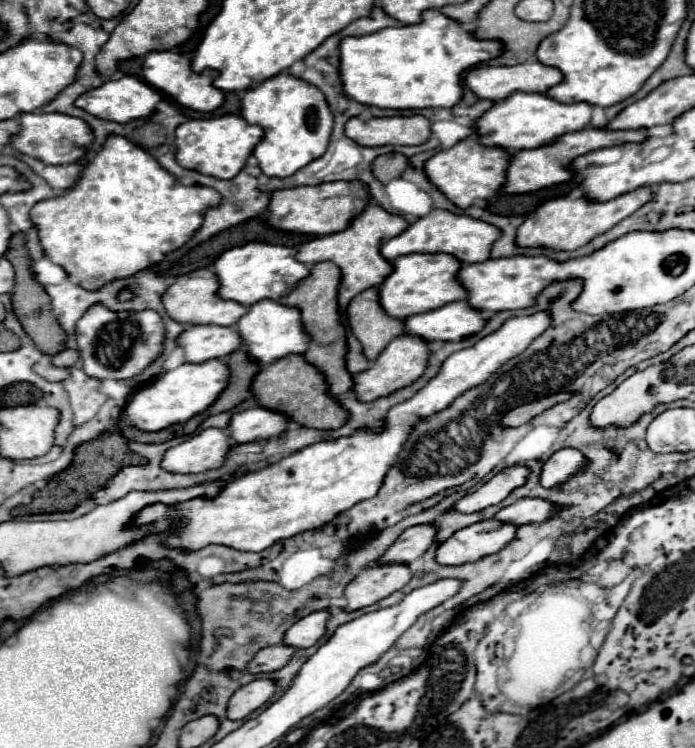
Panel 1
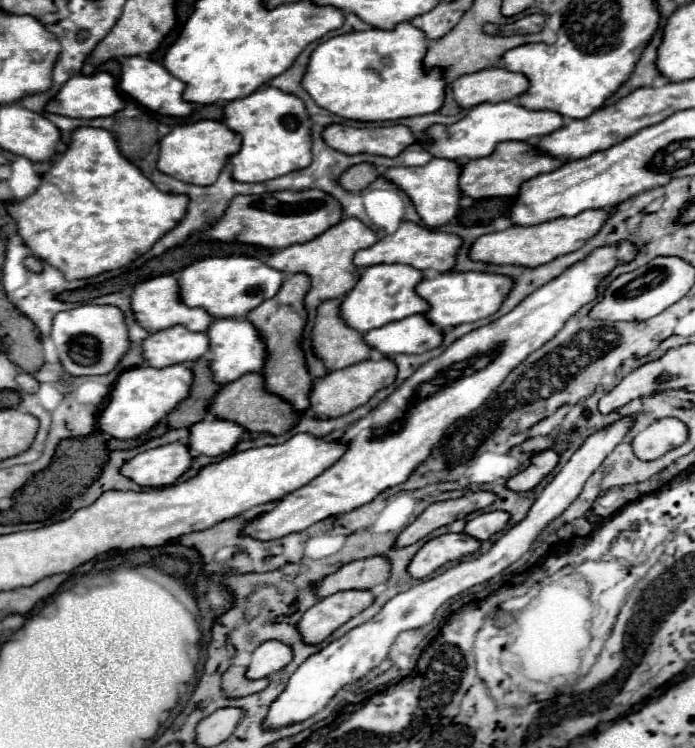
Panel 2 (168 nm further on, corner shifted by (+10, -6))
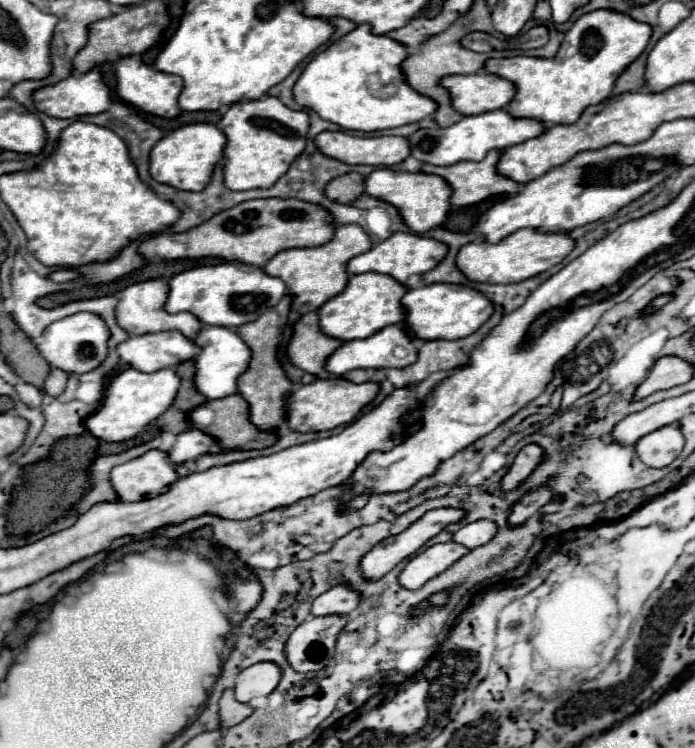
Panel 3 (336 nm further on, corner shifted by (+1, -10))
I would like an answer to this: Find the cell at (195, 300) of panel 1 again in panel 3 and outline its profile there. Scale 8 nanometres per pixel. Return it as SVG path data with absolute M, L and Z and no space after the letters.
M162 279L143 280L137 284L131 284L119 292L119 302L115 306L115 318L117 324L131 336L135 334L149 334L149 332L165 332L165 330L179 330L183 336L193 340L193 334L201 330L201 322L193 318L193 314L177 312L177 314L165 314L161 310L161 302L165 302L165 282Z

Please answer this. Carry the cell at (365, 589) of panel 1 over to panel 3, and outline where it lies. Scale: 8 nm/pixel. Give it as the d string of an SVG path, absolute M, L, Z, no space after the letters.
M307 618L285 642L285 658L295 672L315 672L329 664L335 654L337 634L345 618Z

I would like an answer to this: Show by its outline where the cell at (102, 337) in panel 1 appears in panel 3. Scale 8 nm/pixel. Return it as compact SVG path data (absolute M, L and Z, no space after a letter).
M81 312L49 324L41 338L35 342L35 348L49 362L49 366L65 370L69 374L83 374L103 364L107 356L107 338L109 330L105 322L101 322L101 318L97 318L95 314Z

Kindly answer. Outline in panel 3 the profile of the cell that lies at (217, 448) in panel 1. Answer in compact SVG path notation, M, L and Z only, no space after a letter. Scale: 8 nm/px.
M149 450L111 470L111 484L121 502L153 498L155 494L165 492L175 480L175 468L165 462L165 452L161 450Z

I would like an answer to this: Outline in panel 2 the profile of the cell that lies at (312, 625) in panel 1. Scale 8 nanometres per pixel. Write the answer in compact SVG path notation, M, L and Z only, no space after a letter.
M268 640L252 652L252 662L248 666L246 676L252 680L270 676L270 674L282 670L286 664L290 664L292 658L294 658L292 646L288 646L280 640Z

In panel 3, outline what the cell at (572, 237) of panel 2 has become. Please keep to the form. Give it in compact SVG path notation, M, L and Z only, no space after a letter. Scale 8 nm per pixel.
M519 230L509 234L497 244L491 242L469 242L463 248L459 248L455 256L455 266L459 272L465 274L471 282L487 282L487 284L511 284L521 282L527 278L533 278L551 266L559 264L571 250L575 242L565 236L565 232L557 234L541 234L535 230Z

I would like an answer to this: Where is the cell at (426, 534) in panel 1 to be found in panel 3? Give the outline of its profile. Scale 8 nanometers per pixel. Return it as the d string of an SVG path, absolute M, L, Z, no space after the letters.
M335 586L325 594L321 594L319 598L315 598L311 606L311 616L331 616L331 614L343 616L353 614L355 608L357 608L357 594L353 594L353 590L349 590L347 586Z

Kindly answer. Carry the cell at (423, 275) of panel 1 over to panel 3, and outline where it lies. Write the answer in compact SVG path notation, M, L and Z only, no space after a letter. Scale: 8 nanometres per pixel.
M357 274L349 276L349 282L345 290L331 300L327 300L317 312L319 312L319 328L325 336L337 338L337 340L355 340L355 338L367 338L373 334L373 330L381 330L381 326L397 324L401 322L401 294L405 294L405 286L393 280L385 274Z

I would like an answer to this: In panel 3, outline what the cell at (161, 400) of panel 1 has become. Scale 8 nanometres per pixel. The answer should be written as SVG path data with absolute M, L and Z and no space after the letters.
M127 368L109 380L101 406L83 424L97 440L123 442L157 420L173 404L173 394L177 394L177 374L173 374L173 368L163 368L151 374Z

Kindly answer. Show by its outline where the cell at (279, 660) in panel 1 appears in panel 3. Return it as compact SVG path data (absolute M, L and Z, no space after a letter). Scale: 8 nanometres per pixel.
M227 690L219 700L219 720L221 720L219 730L223 732L223 730L227 730L231 726L237 726L247 716L251 716L251 712L253 712L253 708L249 704L239 704L233 698L233 690Z

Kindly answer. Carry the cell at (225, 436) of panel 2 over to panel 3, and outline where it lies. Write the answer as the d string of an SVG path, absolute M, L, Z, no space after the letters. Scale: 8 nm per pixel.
M189 428L177 434L175 444L167 452L167 458L173 464L183 464L185 460L195 460L197 456L207 454L211 446L213 446L213 438L209 438L207 434L201 434L201 430Z

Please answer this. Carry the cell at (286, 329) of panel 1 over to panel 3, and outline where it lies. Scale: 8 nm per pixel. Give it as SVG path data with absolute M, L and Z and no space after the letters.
M203 326L197 338L193 338L193 344L199 346L199 354L193 358L195 362L195 378L193 384L199 394L203 394L207 400L225 398L237 392L237 374L249 366L249 346L237 338L237 332L231 328L219 328L219 326Z

